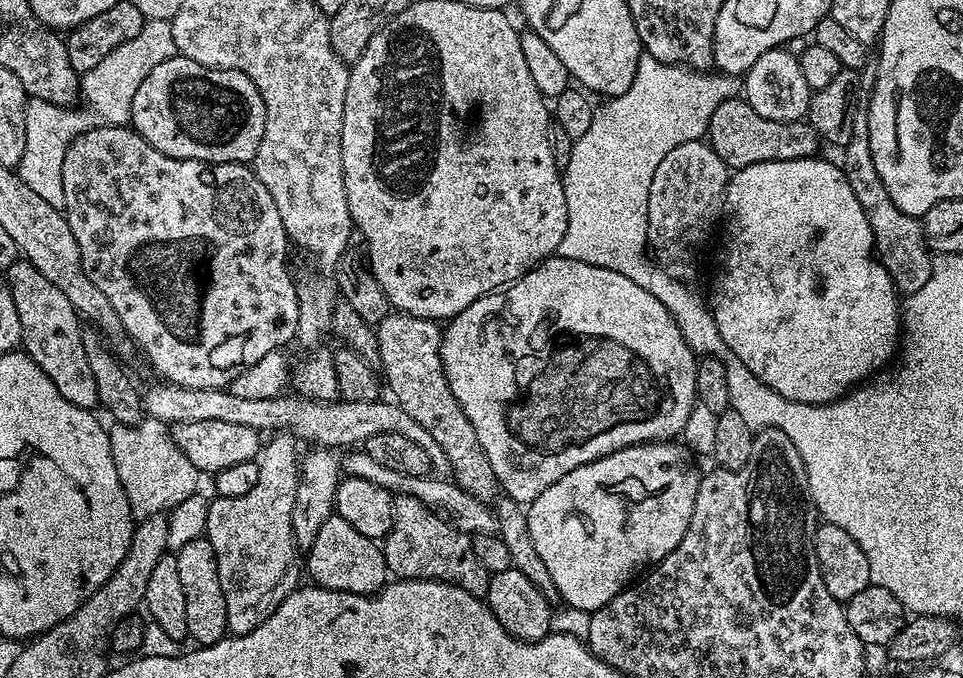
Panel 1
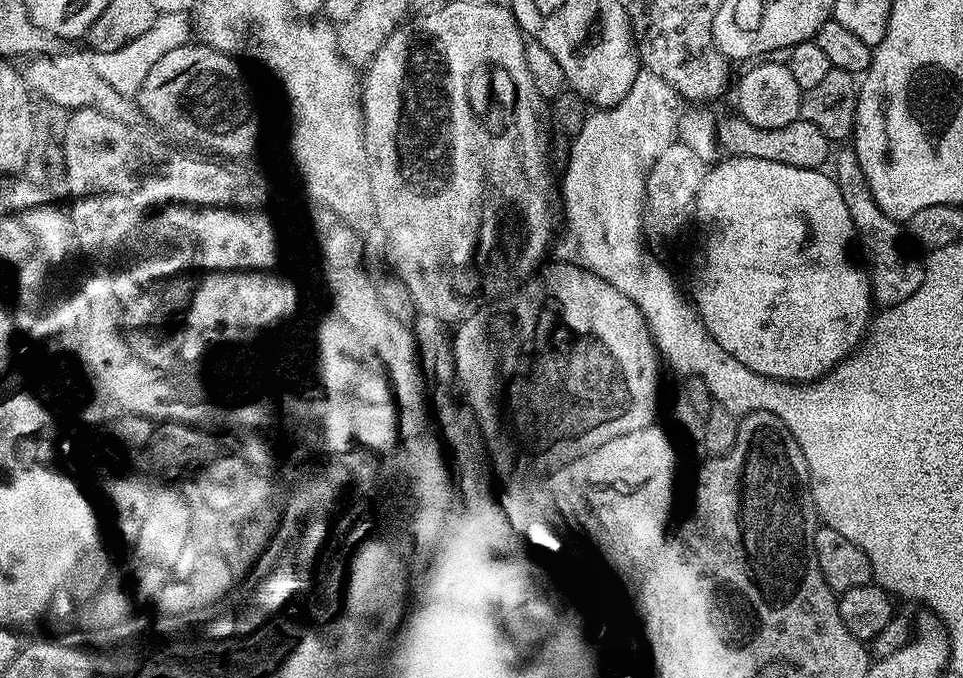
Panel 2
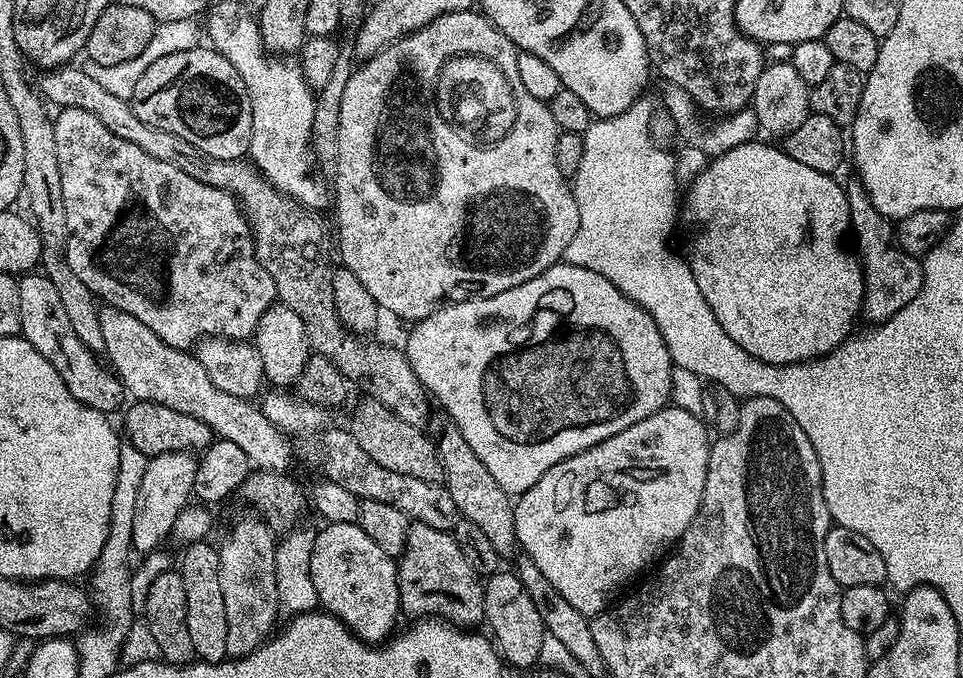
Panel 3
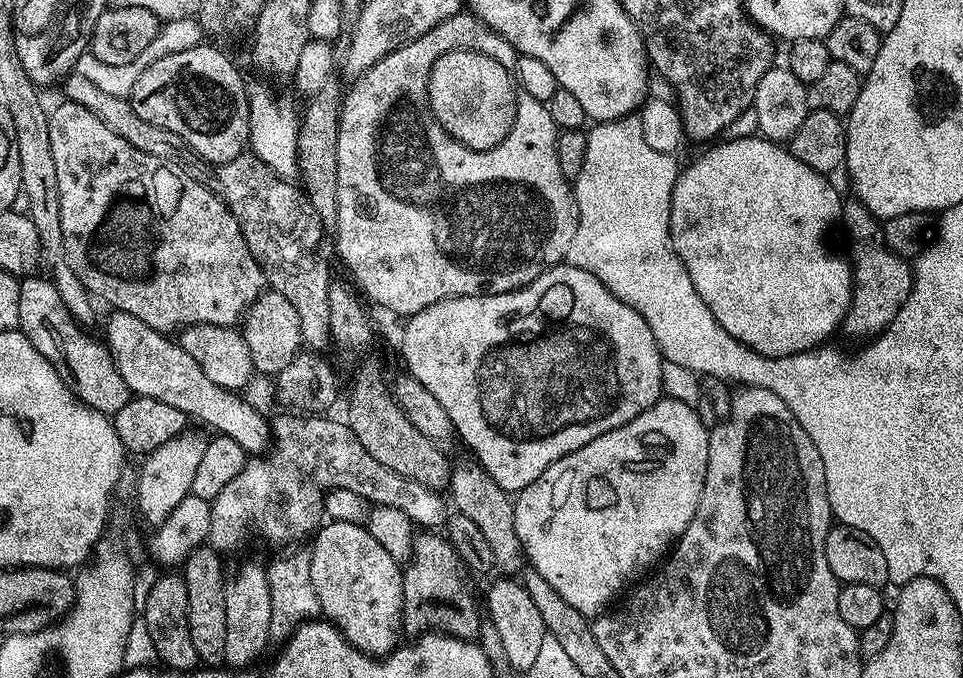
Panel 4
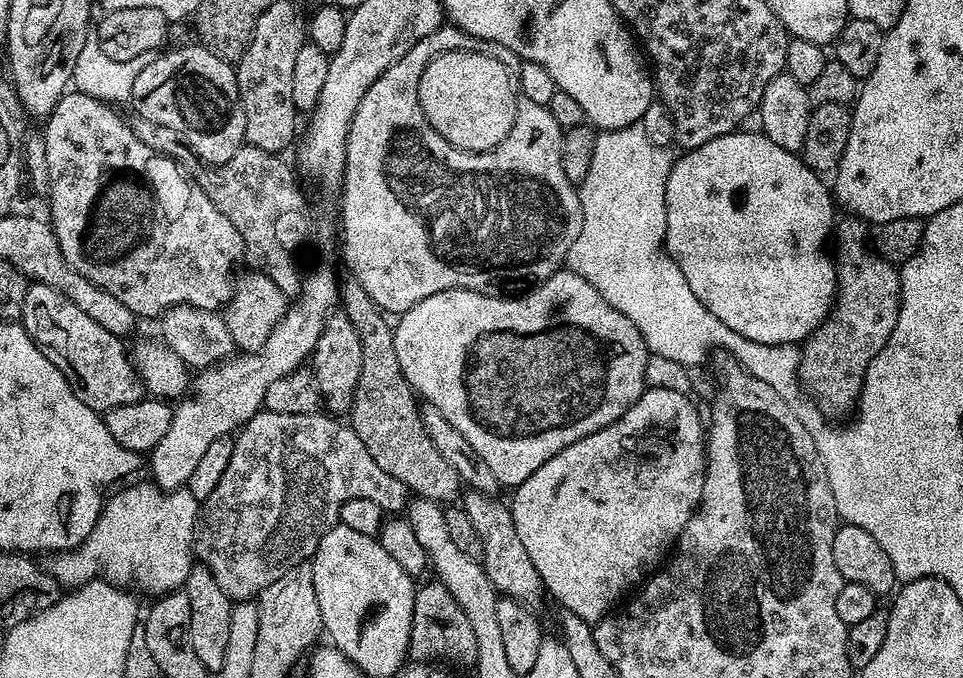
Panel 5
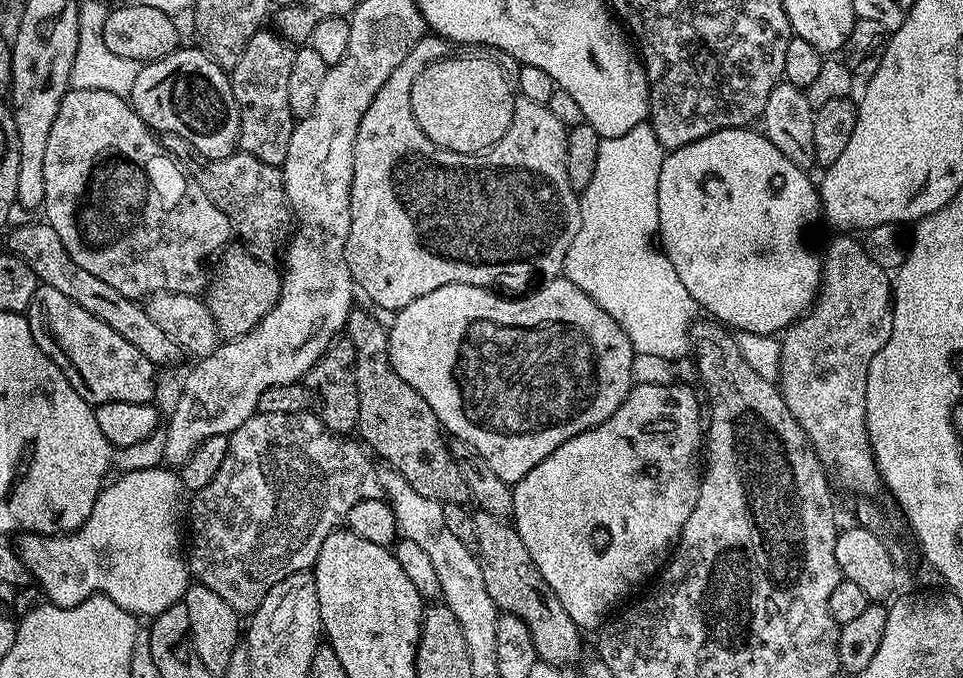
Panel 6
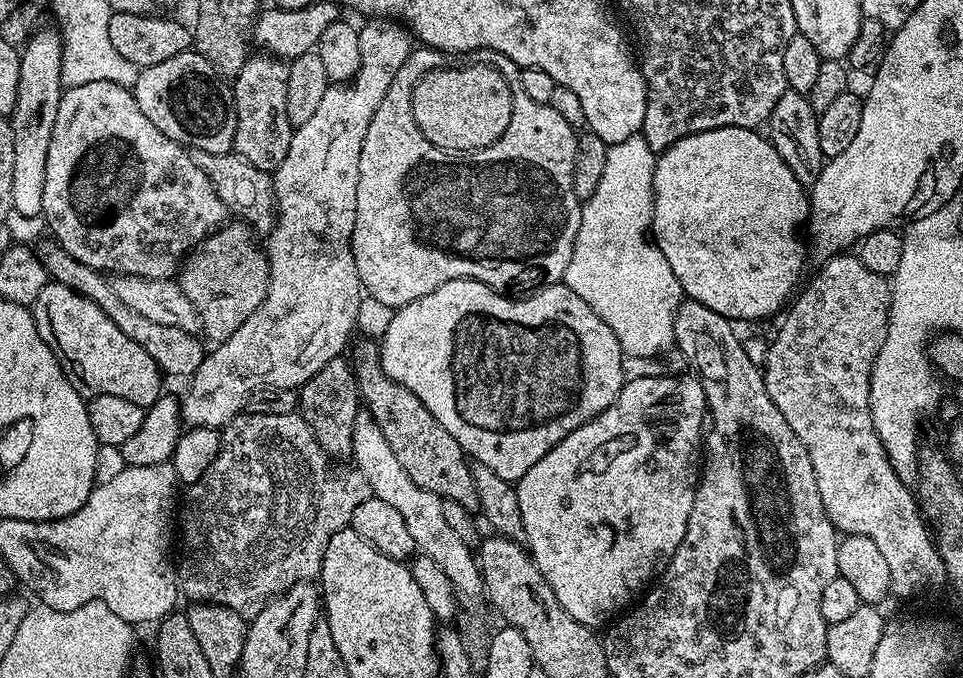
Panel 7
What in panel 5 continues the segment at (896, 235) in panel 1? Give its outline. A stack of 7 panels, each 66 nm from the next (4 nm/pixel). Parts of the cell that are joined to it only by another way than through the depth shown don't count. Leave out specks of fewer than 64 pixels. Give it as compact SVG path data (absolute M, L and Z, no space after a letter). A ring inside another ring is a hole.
M844 214L837 219L834 225L836 303L802 344L800 386L828 418L844 418L855 409L866 370L874 354L890 343L894 322L898 322L900 273L897 265L884 260L874 250L868 231L868 221L858 216Z

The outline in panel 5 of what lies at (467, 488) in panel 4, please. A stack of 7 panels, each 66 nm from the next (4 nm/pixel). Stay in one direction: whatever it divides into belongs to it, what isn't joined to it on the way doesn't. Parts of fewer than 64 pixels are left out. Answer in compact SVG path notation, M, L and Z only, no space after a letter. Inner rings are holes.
M473 490L465 491L462 496L462 507L474 525L474 530L478 530L478 538L482 538L484 573L501 597L536 606L540 599L545 599L544 583L538 570L534 570L534 562L530 562L530 554L526 554L526 546L522 546L518 538L518 530L514 530L511 507L496 498L487 492Z

